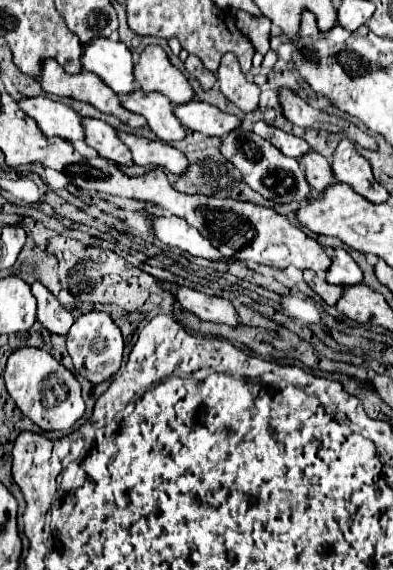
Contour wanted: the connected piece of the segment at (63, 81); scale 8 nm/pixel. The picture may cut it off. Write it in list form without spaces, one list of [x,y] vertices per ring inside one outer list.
[[[47,61],[47,65],[43,65],[41,85],[43,85],[43,91],[47,91],[51,95],[87,101],[93,107],[97,107],[101,113],[119,117],[129,127],[145,127],[147,125],[145,117],[133,115],[131,111],[127,111],[121,105],[117,93],[111,87],[103,85],[103,81],[89,71],[83,71],[79,75],[69,75],[63,71],[63,67],[57,61]]]

